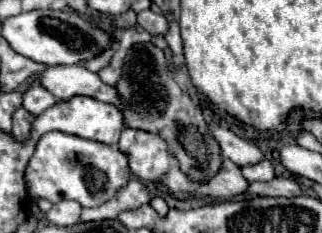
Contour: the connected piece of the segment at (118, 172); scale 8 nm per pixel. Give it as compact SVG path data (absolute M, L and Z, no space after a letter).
M47 132L37 140L35 152L25 172L25 182L31 198L41 196L53 204L61 200L75 200L85 208L101 206L103 202L111 200L115 192L129 182L129 178L131 172L125 154L113 150L107 144L83 140L63 132Z

